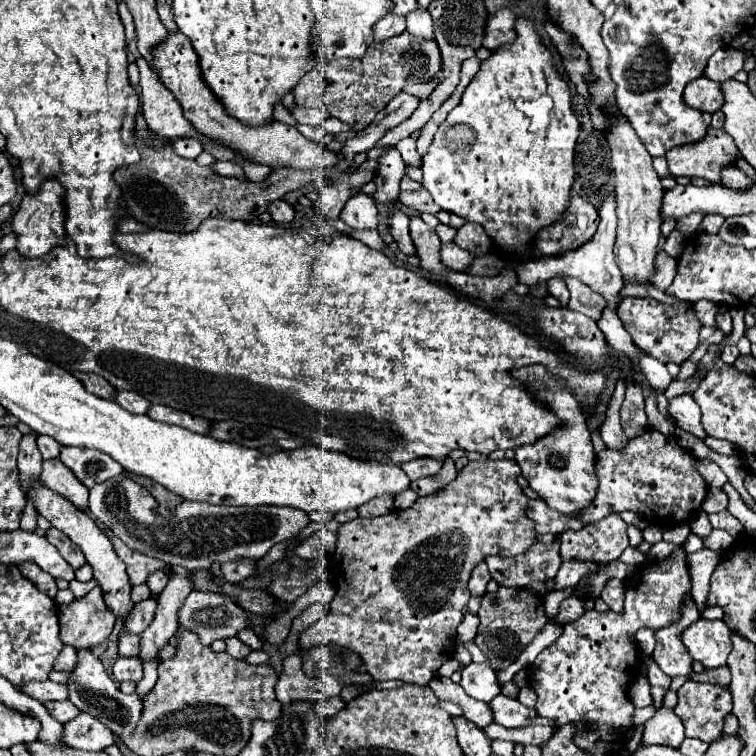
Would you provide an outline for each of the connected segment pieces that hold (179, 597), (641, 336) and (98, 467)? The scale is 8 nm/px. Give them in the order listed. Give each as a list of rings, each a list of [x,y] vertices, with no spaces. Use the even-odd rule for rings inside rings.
[[[173,568],[173,576],[169,578],[167,588],[159,594],[157,600],[157,614],[153,622],[139,634],[141,638],[141,650],[139,658],[143,662],[159,660],[159,652],[177,632],[177,608],[181,608],[185,596],[193,592],[189,588],[189,580],[185,576],[191,576],[189,570]]]
[[[623,298],[617,308],[617,314],[619,314],[625,330],[631,334],[633,344],[641,352],[657,358],[663,364],[685,362],[699,344],[701,322],[695,314],[693,304],[685,304],[685,302],[663,304],[663,302],[647,300],[647,298]]]
[[[61,448],[59,460],[73,470],[73,474],[79,478],[81,484],[87,488],[93,488],[95,484],[101,484],[113,476],[119,476],[123,472],[121,464],[117,464],[111,456],[105,456],[103,452],[89,450],[89,448]]]

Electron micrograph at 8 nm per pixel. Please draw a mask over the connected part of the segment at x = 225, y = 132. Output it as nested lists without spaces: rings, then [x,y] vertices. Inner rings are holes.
[[[169,32],[169,36],[153,48],[151,68],[157,72],[159,80],[165,88],[169,88],[183,108],[183,116],[205,136],[213,136],[213,140],[221,140],[245,156],[253,156],[259,164],[277,168],[277,166],[293,166],[293,168],[319,168],[319,166],[333,166],[339,162],[335,152],[321,150],[319,144],[307,140],[299,134],[297,128],[291,128],[283,122],[273,122],[267,126],[245,126],[239,120],[233,120],[225,114],[221,102],[207,90],[207,84],[201,78],[199,58],[191,46],[191,40],[181,32]]]

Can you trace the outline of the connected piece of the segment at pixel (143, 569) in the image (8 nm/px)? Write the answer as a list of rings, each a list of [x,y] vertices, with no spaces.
[[[109,532],[109,540],[113,542],[117,556],[125,562],[125,566],[127,566],[127,574],[129,574],[129,580],[131,580],[133,586],[135,586],[135,584],[143,584],[151,572],[163,568],[161,560],[147,558],[147,556],[139,554],[137,550],[131,550],[131,548],[125,546],[123,542],[119,542],[117,536],[113,536],[113,532]]]

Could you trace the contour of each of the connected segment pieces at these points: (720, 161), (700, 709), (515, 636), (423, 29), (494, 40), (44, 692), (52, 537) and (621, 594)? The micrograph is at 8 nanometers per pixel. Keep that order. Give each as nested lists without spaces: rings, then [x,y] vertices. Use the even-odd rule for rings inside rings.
[[[709,128],[707,138],[701,144],[685,144],[671,148],[665,158],[669,174],[679,178],[705,178],[707,182],[719,180],[723,164],[733,164],[739,154],[733,138],[725,130]]]
[[[687,680],[679,690],[679,702],[673,708],[685,726],[687,738],[699,738],[707,744],[721,736],[723,720],[731,712],[731,692],[717,684]]]
[[[499,588],[495,594],[485,594],[479,608],[479,630],[475,636],[475,644],[487,656],[489,664],[497,668],[507,668],[515,662],[515,658],[525,650],[525,646],[543,630],[549,622],[543,608],[543,598],[527,594],[523,588]]]
[[[417,8],[407,16],[407,30],[415,36],[431,36],[433,38],[433,20],[425,8]]]
[[[501,8],[495,14],[489,16],[487,20],[487,28],[485,28],[485,38],[483,38],[483,46],[491,52],[511,44],[517,38],[515,32],[515,14],[509,8]]]
[[[51,680],[29,682],[29,684],[23,684],[19,690],[25,692],[27,696],[35,698],[35,700],[41,700],[41,702],[47,702],[47,700],[67,700],[65,686],[63,684],[55,684]]]
[[[49,528],[45,538],[59,550],[59,554],[77,570],[85,564],[85,556],[81,552],[81,548],[77,548],[77,544],[73,544],[63,532],[59,532],[57,528]]]
[[[609,580],[601,598],[613,612],[621,614],[623,612],[623,602],[625,602],[625,584],[621,580]]]

